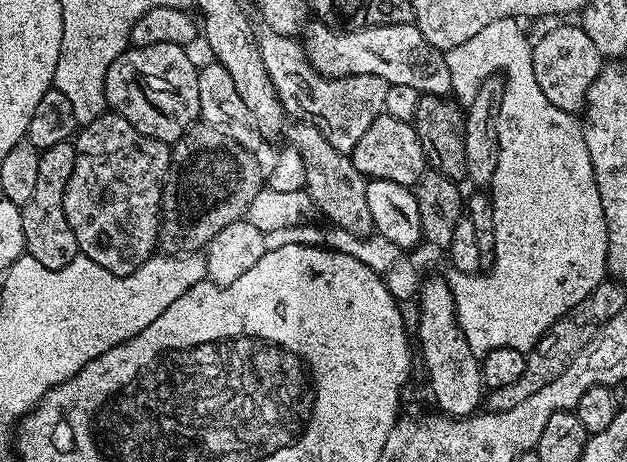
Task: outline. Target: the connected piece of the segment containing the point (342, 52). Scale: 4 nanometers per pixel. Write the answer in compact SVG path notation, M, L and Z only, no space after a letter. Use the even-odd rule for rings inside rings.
M314 20L307 25L300 41L302 47L306 49L306 59L313 64L316 72L320 72L329 79L347 78L349 74L371 74L380 76L380 80L384 80L387 86L405 84L408 88L416 88L419 95L440 94L446 96L452 91L452 76L448 76L445 53L436 49L432 44L428 44L428 40L424 40L424 36L418 31L417 26L408 22L397 22L387 26L365 26L359 30L339 32Z

